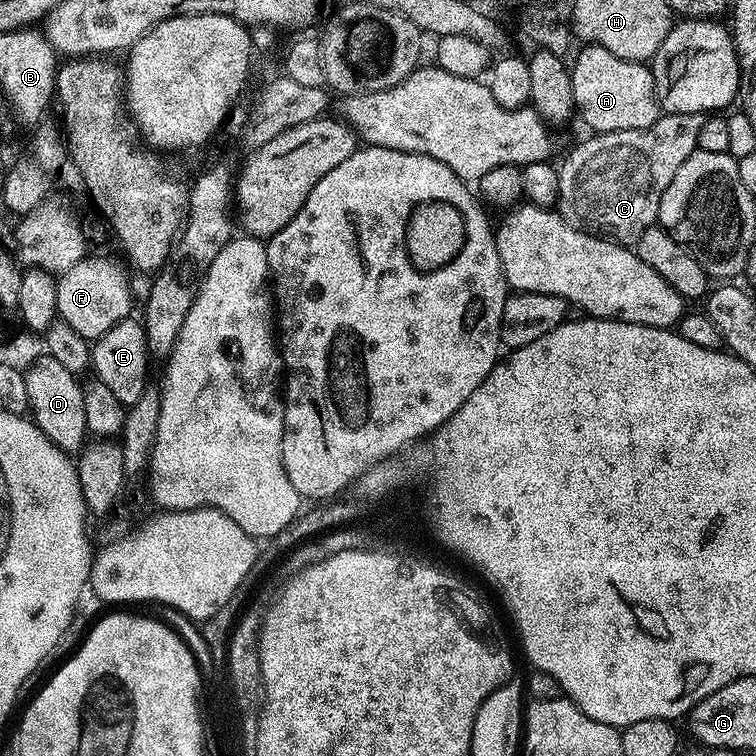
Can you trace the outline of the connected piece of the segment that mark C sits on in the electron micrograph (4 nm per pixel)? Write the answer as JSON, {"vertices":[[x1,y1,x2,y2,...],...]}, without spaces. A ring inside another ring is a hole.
{"vertices":[[673,112,661,115,656,120,642,130,618,130,617,132,597,132,589,135,589,140,584,140,568,157,565,158,564,164,559,165,560,181,558,182,558,190,560,191,560,203,558,211,564,217,565,222,571,224,574,228,593,234,599,234,605,238,611,238,617,242,632,242,636,237,641,236,647,228,653,227,657,223,660,214,660,203,662,202,662,194,666,190,666,186,670,186,670,178,674,178,674,174,678,174,678,166,682,166,682,162,686,162,686,158,691,152,697,151,696,143,698,142,698,130,702,126,704,116,697,114,674,114]]}

